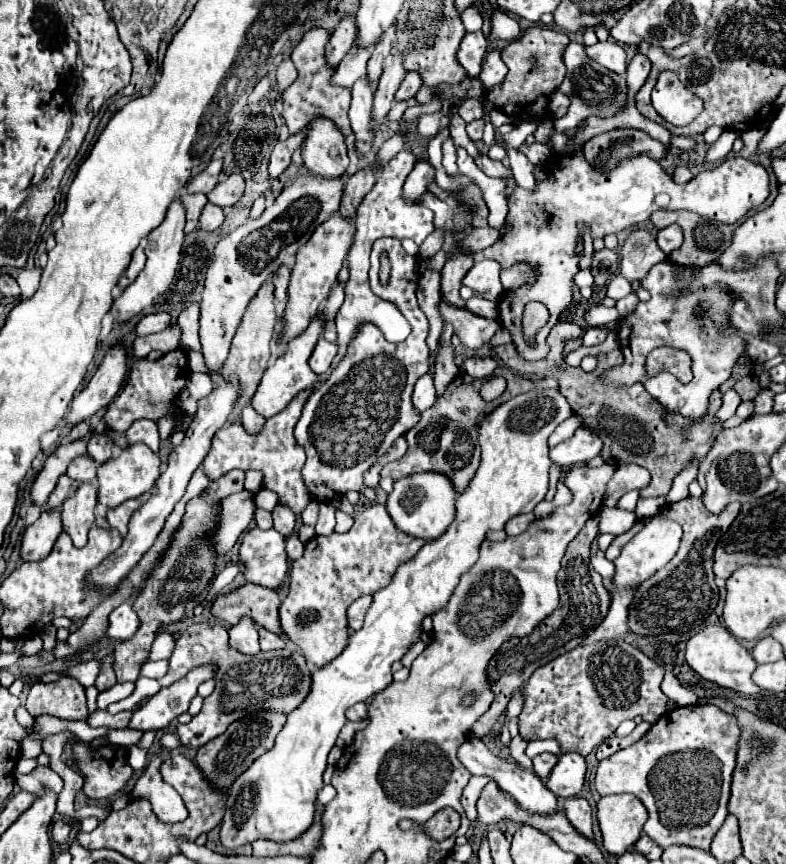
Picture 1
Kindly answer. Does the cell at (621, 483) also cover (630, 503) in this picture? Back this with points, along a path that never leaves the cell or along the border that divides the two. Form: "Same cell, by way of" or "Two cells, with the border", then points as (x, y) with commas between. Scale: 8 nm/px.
Two cells, with the border (615, 507), (615, 505), (618, 503), (618, 500), (620, 500), (620, 498), (624, 494), (627, 494), (628, 492), (634, 490), (639, 491)

